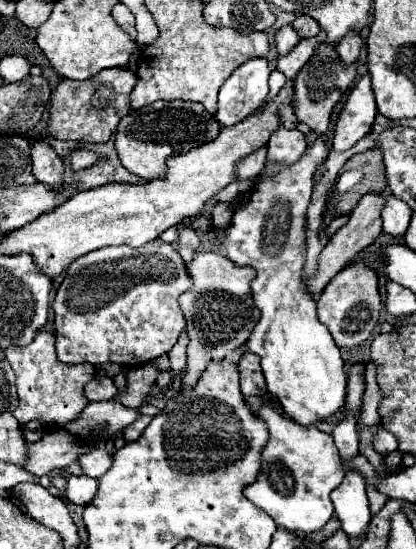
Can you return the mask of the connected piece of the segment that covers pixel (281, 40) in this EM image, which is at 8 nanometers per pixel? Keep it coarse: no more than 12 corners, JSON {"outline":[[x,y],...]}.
{"outline":[[292,24],[276,32],[278,54],[290,52],[298,42]]}

